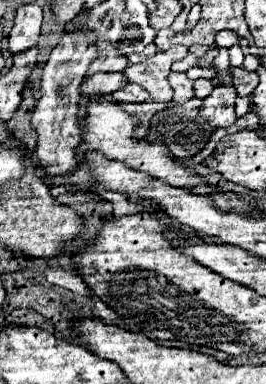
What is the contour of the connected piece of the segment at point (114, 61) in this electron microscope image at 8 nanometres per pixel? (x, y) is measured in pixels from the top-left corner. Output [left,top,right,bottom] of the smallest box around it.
[88,46,128,76]

